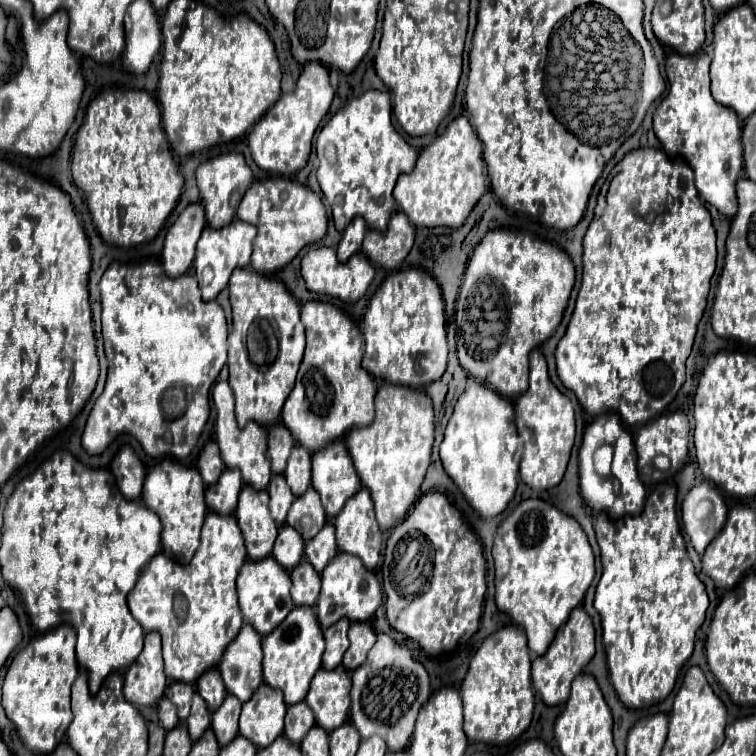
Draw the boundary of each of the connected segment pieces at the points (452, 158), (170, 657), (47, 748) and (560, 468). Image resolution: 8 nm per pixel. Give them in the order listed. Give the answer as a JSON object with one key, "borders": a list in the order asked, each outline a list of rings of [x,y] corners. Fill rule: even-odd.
{"borders":[[[[458,116],[448,124],[444,134],[422,150],[416,168],[398,178],[394,198],[398,208],[414,226],[460,228],[484,192],[486,172],[482,162],[482,144],[478,142],[468,118]]],[[[208,514],[202,526],[202,540],[200,548],[196,550],[194,558],[180,566],[174,560],[158,554],[150,566],[138,578],[134,590],[128,594],[128,606],[136,622],[142,630],[158,632],[162,636],[162,654],[164,654],[164,672],[172,682],[186,682],[194,684],[206,670],[216,668],[222,660],[224,650],[228,644],[238,636],[242,628],[242,616],[238,610],[238,594],[236,594],[236,576],[246,562],[246,546],[242,538],[242,530],[234,516],[218,518],[218,514]]],[[[58,626],[38,636],[20,654],[16,654],[6,672],[2,684],[2,706],[6,716],[16,724],[22,744],[32,754],[50,754],[66,738],[66,728],[72,722],[70,688],[78,676],[74,648],[74,628]]],[[[538,350],[530,354],[530,388],[514,402],[514,410],[516,428],[524,442],[524,454],[520,460],[522,482],[530,488],[554,488],[564,476],[574,446],[574,410],[570,400],[550,382],[546,360]]]]}

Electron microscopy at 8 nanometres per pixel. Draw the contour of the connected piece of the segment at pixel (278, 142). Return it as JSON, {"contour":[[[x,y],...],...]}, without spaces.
{"contour":[[[318,62],[306,64],[302,76],[296,82],[294,92],[290,96],[280,96],[278,102],[260,118],[260,122],[248,134],[248,146],[254,162],[262,170],[274,172],[284,178],[294,176],[298,170],[302,170],[310,156],[314,132],[322,118],[328,114],[332,98],[334,90],[330,86],[328,68]]]}

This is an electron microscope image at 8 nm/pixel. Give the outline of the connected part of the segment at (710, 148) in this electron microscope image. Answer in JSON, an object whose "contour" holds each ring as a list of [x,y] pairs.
{"contour":[[[706,52],[694,56],[670,54],[666,60],[668,92],[654,110],[652,128],[670,158],[682,158],[694,172],[698,194],[716,206],[726,218],[734,218],[738,210],[736,182],[742,176],[742,128],[736,112],[718,104],[710,94],[710,56]]]}

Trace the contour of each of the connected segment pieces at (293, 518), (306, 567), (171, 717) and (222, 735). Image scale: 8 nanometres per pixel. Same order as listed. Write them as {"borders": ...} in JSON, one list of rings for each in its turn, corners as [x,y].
{"borders":[[[[308,488],[306,494],[298,496],[290,506],[286,524],[292,526],[306,542],[312,540],[328,522],[326,512],[320,504],[320,496],[314,488]]],[[[302,562],[290,572],[292,578],[292,600],[294,606],[316,606],[318,594],[320,594],[320,574],[310,566],[310,562]]],[[[162,698],[160,704],[158,704],[158,716],[160,716],[160,724],[166,732],[174,730],[180,720],[178,720],[178,714],[176,714],[176,706],[168,700],[168,698]]],[[[228,694],[224,704],[212,714],[212,730],[220,746],[230,744],[238,736],[240,710],[242,710],[242,702],[238,702],[238,698],[230,698]]]]}

